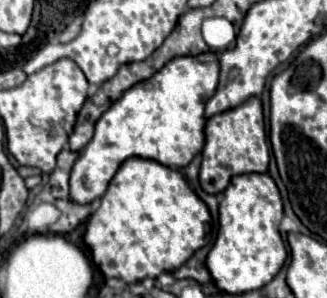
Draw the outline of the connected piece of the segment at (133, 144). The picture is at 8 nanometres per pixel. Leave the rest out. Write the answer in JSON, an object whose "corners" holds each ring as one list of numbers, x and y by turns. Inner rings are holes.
{"corners":[[216,54,180,56,170,60,152,78,132,86,96,122,86,150,80,152,70,172,70,196,76,204,98,200,120,164,132,156,156,160,168,168,184,168,204,146,204,104,218,84,220,64]]}

